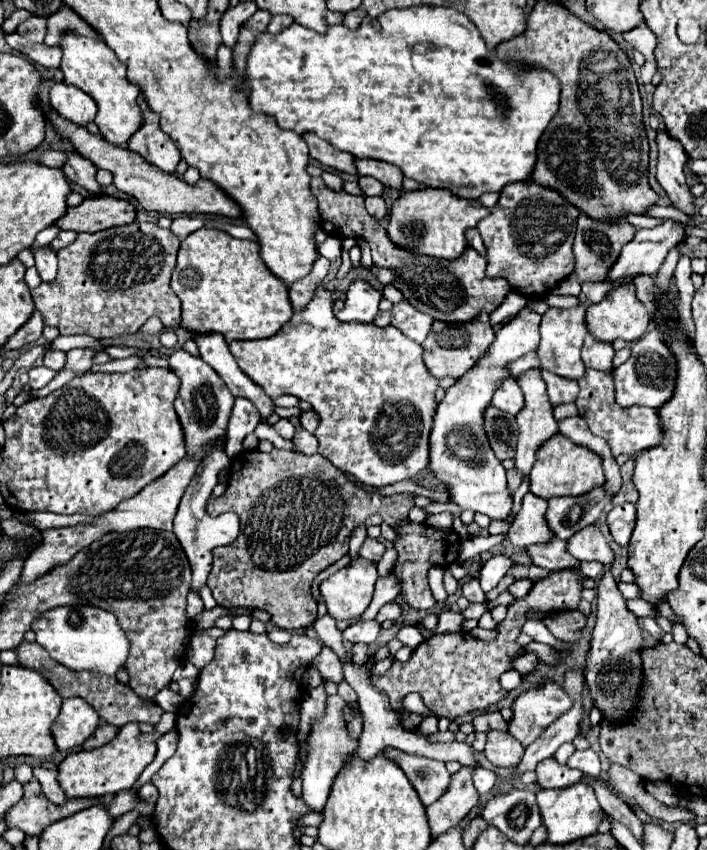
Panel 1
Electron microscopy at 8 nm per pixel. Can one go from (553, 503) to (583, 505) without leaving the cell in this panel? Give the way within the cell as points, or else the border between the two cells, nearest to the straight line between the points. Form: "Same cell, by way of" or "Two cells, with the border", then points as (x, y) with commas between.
Same cell, by way of (582, 503)

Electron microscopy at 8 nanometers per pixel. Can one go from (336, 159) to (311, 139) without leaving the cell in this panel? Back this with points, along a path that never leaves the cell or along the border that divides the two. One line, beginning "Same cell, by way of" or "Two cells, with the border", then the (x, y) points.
Same cell, by way of (322, 150)

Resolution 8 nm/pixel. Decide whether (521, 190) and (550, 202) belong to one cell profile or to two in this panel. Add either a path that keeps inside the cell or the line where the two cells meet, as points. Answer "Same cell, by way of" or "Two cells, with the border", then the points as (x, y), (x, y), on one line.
Same cell, by way of (535, 202)

